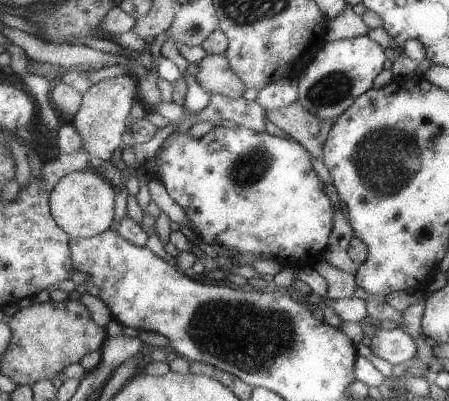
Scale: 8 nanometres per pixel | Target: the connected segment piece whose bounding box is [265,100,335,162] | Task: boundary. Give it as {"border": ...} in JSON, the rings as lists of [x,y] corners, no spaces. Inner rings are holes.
{"border":[[[296,101],[280,110],[265,110],[266,120],[288,133],[317,160],[324,161],[325,144],[335,121],[321,121]]]}

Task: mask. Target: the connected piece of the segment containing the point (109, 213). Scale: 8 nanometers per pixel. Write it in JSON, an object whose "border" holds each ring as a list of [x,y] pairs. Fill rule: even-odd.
{"border":[[[74,171],[68,173],[50,195],[52,216],[70,237],[93,237],[109,230],[115,222],[116,189],[107,178],[103,178],[98,171]]]}

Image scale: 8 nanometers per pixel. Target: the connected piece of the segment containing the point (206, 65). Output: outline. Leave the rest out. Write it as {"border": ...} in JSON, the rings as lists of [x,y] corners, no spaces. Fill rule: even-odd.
{"border":[[[208,55],[197,63],[198,72],[195,74],[198,84],[213,95],[222,95],[226,98],[239,99],[242,98],[247,89],[244,80],[230,66],[230,60],[224,55]]]}

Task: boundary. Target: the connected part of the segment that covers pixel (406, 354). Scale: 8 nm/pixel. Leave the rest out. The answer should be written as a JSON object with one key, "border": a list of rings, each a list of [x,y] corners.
{"border":[[[397,327],[394,330],[377,328],[370,346],[372,353],[391,365],[407,363],[417,357],[417,340]]]}

